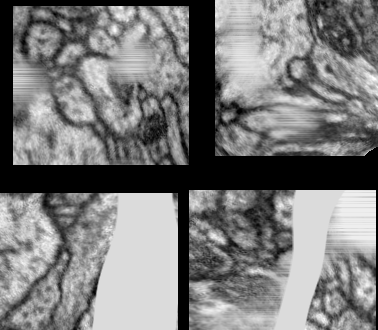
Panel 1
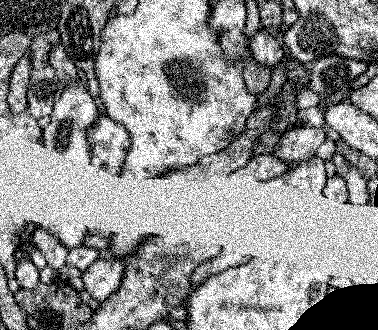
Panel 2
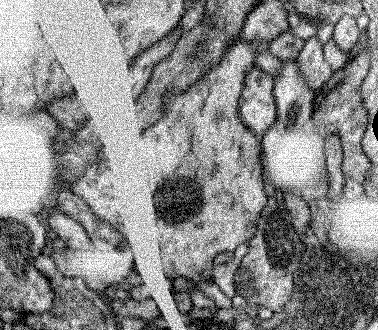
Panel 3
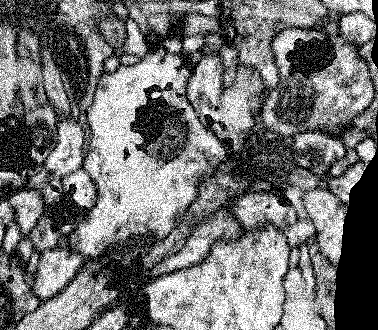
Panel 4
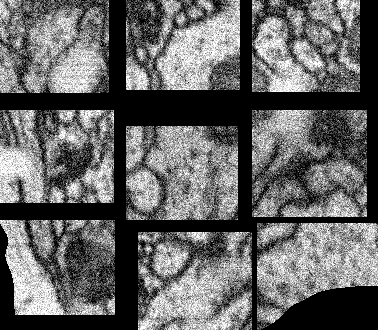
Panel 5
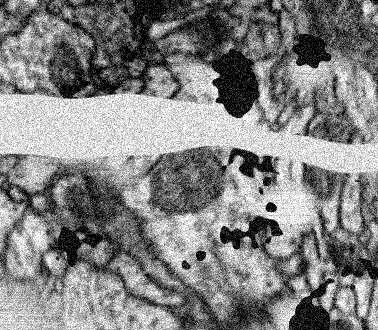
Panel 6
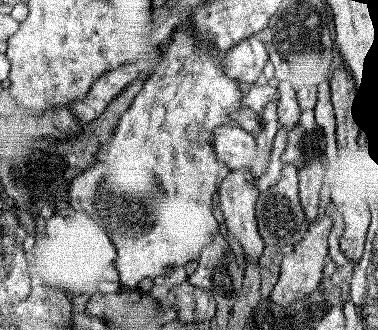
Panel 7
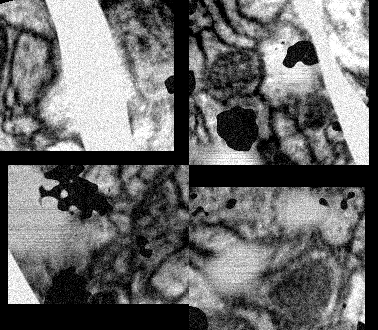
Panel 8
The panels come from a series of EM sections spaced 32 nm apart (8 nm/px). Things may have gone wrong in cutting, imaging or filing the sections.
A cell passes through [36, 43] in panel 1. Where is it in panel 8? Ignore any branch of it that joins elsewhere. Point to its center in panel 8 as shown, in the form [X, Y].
[31, 62]

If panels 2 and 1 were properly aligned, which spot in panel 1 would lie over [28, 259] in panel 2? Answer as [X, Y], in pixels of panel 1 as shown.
[129, 32]

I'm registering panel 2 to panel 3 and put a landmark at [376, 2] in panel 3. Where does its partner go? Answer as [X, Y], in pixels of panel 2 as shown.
[0, 299]

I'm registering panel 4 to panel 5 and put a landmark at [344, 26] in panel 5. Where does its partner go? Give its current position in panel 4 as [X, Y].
[278, 73]

